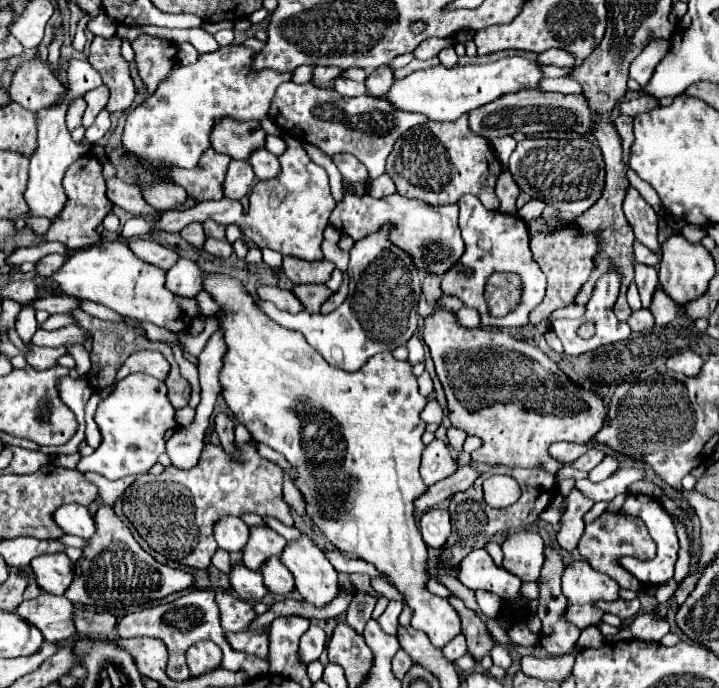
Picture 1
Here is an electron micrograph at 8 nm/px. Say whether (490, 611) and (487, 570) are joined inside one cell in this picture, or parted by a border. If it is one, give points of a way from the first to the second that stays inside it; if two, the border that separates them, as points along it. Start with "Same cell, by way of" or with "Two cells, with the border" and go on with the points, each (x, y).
Two cells, with the border (475, 590), (491, 591), (492, 593), (495, 593), (496, 596), (501, 597), (504, 600)

